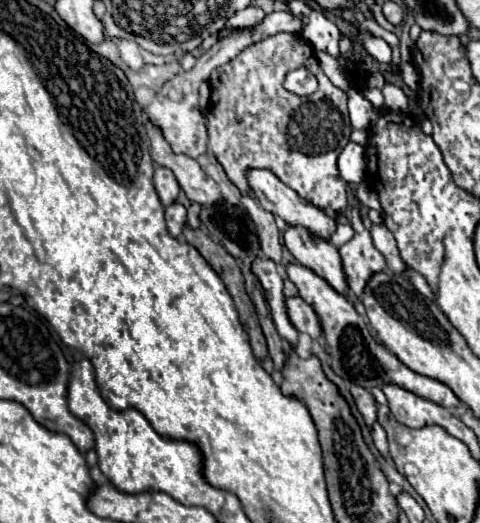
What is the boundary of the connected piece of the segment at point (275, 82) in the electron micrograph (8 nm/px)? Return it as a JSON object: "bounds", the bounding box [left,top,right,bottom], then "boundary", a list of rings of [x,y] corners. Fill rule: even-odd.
{"bounds":[206,33,350,219],"boundary":[[[276,33],[270,35],[258,43],[252,43],[244,51],[240,51],[234,59],[228,63],[216,67],[208,79],[212,97],[210,97],[210,107],[206,113],[208,119],[208,137],[210,137],[210,149],[214,157],[220,161],[224,167],[226,175],[230,181],[246,195],[248,193],[248,183],[244,181],[244,173],[248,167],[258,167],[258,169],[272,169],[284,181],[288,187],[296,189],[300,197],[308,199],[312,205],[320,207],[328,217],[336,219],[344,209],[346,209],[346,181],[340,177],[336,159],[338,153],[342,151],[340,137],[338,135],[350,135],[350,117],[348,117],[348,107],[346,107],[346,93],[338,89],[336,85],[330,83],[330,79],[324,75],[314,49],[310,43],[300,35],[300,33]],[[292,67],[306,67],[310,69],[318,81],[320,87],[316,93],[310,97],[296,97],[284,87],[284,77]]]}

